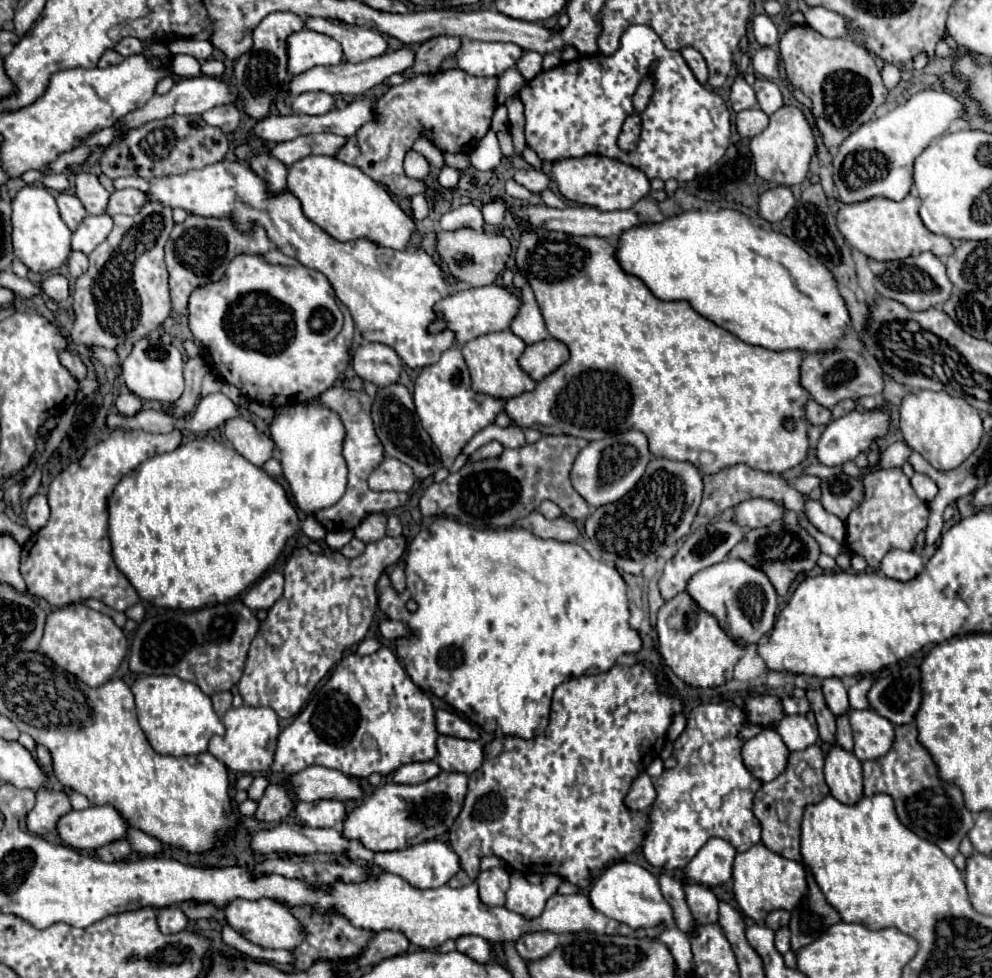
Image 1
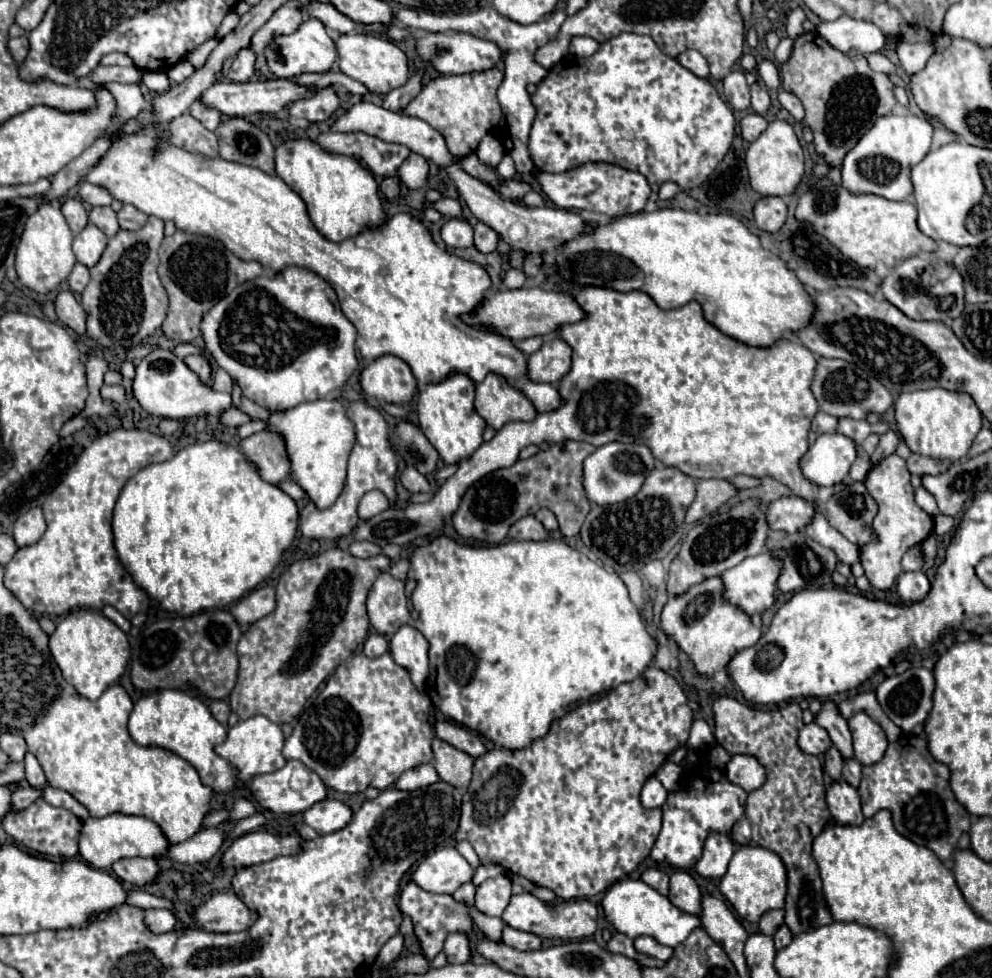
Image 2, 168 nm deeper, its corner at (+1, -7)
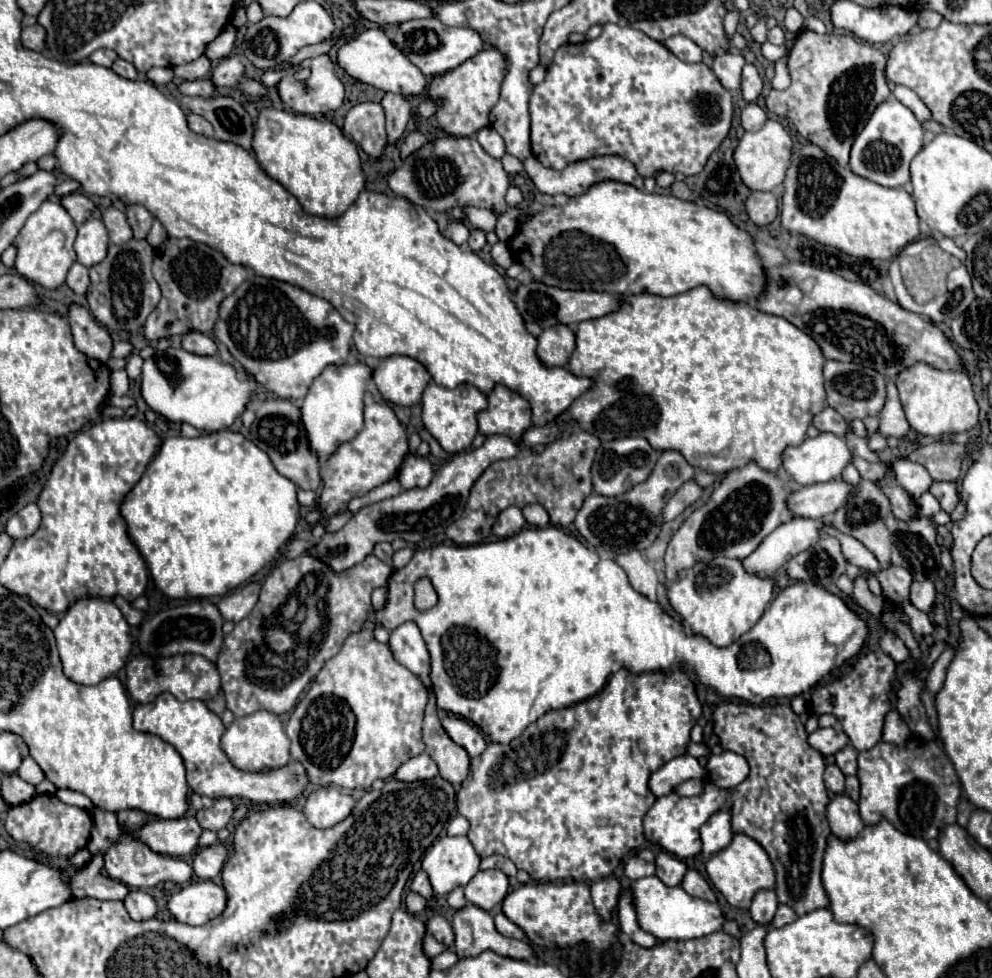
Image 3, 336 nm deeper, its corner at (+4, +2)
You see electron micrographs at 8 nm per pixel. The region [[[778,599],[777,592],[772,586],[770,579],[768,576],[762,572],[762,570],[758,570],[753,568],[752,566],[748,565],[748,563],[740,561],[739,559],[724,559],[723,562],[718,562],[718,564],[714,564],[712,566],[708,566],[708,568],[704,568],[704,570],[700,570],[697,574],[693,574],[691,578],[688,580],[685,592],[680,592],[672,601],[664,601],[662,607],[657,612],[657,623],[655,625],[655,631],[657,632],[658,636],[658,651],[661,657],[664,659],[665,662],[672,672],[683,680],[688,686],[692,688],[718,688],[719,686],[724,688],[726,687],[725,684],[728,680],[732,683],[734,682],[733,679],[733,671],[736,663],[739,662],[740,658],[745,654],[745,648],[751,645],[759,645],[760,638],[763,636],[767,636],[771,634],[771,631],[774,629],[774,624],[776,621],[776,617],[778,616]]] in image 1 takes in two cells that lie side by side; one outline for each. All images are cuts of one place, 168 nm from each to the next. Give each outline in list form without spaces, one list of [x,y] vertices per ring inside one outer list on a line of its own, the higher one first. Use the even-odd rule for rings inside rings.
[[[724,559],[693,574],[685,592],[701,610],[716,618],[720,628],[740,647],[759,645],[760,638],[771,634],[774,629],[778,616],[777,592],[762,570],[739,559]]]
[[[680,592],[672,601],[664,601],[662,607],[657,612],[657,623],[655,625],[655,631],[658,636],[658,651],[661,657],[672,672],[683,680],[688,686],[692,688],[718,688],[719,686],[724,688],[728,680],[732,683],[733,671],[736,663],[745,654],[745,648],[736,645],[736,643],[726,634],[725,630],[720,628],[716,618],[701,610],[696,602],[689,597],[686,592]]]

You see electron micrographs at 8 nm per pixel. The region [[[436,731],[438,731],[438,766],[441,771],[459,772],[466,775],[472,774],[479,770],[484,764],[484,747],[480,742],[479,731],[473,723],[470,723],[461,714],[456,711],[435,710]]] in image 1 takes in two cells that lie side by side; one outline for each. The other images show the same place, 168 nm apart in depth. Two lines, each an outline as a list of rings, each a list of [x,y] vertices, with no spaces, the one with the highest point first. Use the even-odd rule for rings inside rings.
[[[435,710],[436,731],[439,735],[454,736],[466,740],[479,740],[478,728],[456,711]]]
[[[439,735],[436,740],[438,746],[436,762],[441,771],[472,774],[484,764],[483,745],[480,740]]]

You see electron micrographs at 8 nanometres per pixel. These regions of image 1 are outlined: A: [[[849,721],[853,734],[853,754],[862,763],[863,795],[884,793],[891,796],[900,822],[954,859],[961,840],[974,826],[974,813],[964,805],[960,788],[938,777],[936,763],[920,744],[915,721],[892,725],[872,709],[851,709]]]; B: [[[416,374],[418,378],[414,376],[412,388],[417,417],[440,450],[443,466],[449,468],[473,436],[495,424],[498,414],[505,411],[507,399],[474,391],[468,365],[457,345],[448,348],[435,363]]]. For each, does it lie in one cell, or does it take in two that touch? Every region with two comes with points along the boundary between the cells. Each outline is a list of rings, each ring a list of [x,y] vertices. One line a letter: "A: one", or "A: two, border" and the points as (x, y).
A: two, border (895, 725), (891, 748), (882, 756), (867, 759), (862, 763)
B: one

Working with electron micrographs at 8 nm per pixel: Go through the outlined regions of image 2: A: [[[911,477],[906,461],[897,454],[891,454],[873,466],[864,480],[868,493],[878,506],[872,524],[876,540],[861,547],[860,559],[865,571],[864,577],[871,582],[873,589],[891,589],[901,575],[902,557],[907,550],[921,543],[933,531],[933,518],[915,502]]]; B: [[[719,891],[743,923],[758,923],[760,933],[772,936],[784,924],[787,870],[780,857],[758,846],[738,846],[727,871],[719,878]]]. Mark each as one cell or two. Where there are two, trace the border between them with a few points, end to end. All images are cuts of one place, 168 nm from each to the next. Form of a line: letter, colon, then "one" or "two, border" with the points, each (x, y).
A: one
B: two, border (783, 908), (770, 908), (760, 917), (758, 922)

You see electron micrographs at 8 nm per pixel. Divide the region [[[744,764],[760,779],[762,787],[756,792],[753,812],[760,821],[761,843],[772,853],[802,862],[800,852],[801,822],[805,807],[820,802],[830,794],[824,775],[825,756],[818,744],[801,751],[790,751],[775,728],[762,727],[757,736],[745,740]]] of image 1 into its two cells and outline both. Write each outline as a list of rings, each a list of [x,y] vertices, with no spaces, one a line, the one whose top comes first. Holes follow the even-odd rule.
[[[762,727],[757,736],[745,740],[744,764],[763,783],[771,782],[786,771],[790,750],[775,728]]]
[[[818,744],[808,746],[801,751],[790,751],[786,771],[771,782],[762,783],[756,792],[753,812],[760,821],[761,843],[772,853],[784,858],[802,862],[800,852],[801,822],[805,807],[820,802],[821,798],[830,794],[826,785],[824,768],[825,756]]]

